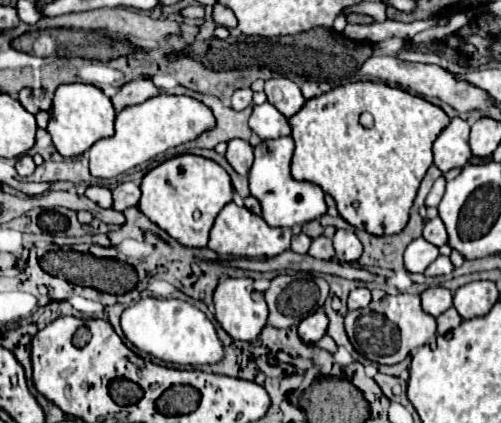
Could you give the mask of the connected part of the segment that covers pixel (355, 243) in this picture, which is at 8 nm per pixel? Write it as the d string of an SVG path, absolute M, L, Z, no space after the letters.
M337 230L333 236L333 248L337 252L337 260L341 264L353 264L361 258L363 246L359 242L359 238L353 232L347 230Z

